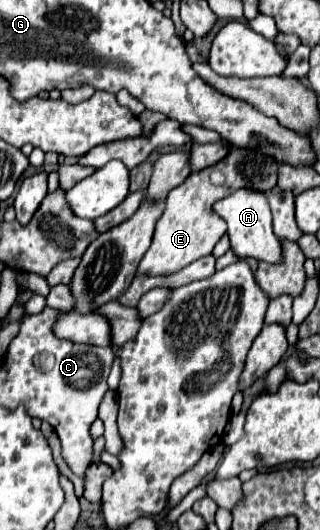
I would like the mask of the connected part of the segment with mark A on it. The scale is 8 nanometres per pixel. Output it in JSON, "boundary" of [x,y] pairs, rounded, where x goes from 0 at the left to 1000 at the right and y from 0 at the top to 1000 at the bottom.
{"boundary":[[[741,357],[716,372],[672,383],[672,398],[709,421],[709,443],[722,451],[722,474],[747,489],[803,489],[828,496],[884,496],[884,466],[859,447],[847,428],[847,394],[834,387],[834,372],[822,364],[797,364],[784,357]]]}

